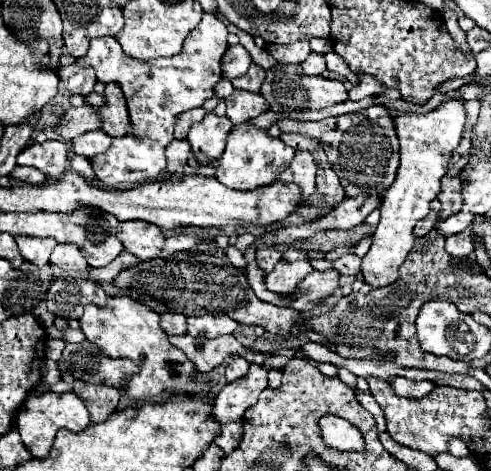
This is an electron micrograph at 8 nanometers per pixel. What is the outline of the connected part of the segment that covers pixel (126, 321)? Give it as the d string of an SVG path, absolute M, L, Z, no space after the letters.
M109 296L105 308L87 306L81 316L81 330L103 354L109 358L131 358L139 366L139 374L127 378L127 382L119 388L121 394L141 402L155 400L159 394L187 394L197 384L197 368L195 364L169 342L169 336L159 326L159 314L147 308L145 304L129 298L129 296Z

